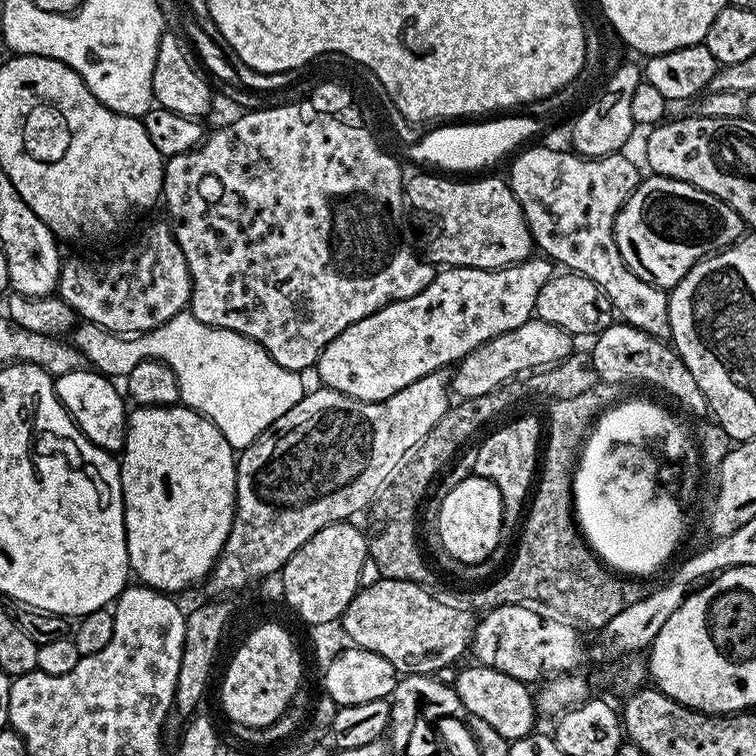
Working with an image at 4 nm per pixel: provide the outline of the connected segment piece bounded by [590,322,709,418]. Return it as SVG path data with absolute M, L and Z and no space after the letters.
M613 322L605 332L595 337L594 343L596 345L590 348L590 355L597 381L625 386L631 385L631 380L637 380L640 384L653 384L654 387L661 388L666 395L673 396L686 411L700 416L698 418L709 415L708 403L702 390L698 390L698 382L694 382L694 374L686 370L682 358L671 343L623 322Z

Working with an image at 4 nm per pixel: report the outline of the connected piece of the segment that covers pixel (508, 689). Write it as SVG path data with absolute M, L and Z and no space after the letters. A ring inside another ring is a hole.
M464 668L454 679L454 687L460 699L461 709L468 716L482 718L482 722L490 722L498 734L509 742L529 735L533 731L538 709L534 703L533 693L528 693L529 685L518 678L510 678L510 674L502 674L497 668Z

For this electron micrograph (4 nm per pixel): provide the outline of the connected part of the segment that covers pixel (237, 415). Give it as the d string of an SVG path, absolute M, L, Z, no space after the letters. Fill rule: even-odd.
M190 310L174 314L170 322L154 330L129 336L118 332L108 332L97 324L80 322L72 329L70 340L95 371L109 378L128 376L130 370L134 370L134 366L138 366L138 362L143 360L161 360L166 366L170 366L178 382L180 404L212 420L214 426L222 430L226 442L230 442L234 450L249 448L266 429L274 422L278 422L278 418L282 418L282 414L286 414L286 410L290 410L290 406L298 406L298 402L304 397L306 391L305 377L299 372L286 370L286 366L278 366L278 362L270 358L270 354L261 344L234 330L206 326L198 322L198 318L194 318Z

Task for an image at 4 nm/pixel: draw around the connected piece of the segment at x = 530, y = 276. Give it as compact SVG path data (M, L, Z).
M529 258L508 268L445 267L437 271L430 286L414 294L414 298L388 304L382 310L362 318L362 322L346 326L346 330L342 330L334 342L326 345L316 360L314 372L320 375L319 383L362 402L378 402L390 398L390 394L398 394L398 390L406 390L410 382L418 382L418 378L426 374L455 365L478 346L490 342L490 338L498 338L498 334L506 334L522 326L522 322L533 319L538 290L542 290L542 286L546 286L554 274L553 261L536 259Z

